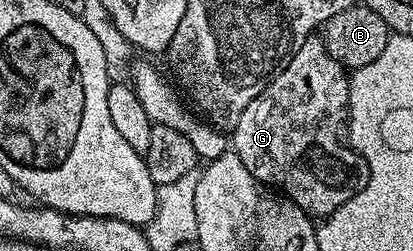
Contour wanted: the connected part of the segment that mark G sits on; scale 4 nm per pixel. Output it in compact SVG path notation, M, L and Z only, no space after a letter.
M313 36L308 38L302 44L302 48L298 48L298 52L294 52L294 56L286 64L283 72L276 75L258 96L254 96L254 100L250 100L250 104L246 104L246 108L242 112L238 124L230 134L231 149L242 160L242 164L246 164L246 168L250 168L253 176L255 176L258 181L264 183L265 186L275 188L277 191L282 192L283 197L289 198L294 204L298 204L298 208L302 208L308 215L316 220L327 218L328 215L332 214L339 206L346 204L346 200L353 198L368 180L367 164L365 164L363 158L361 158L355 150L346 145L345 139L342 137L342 131L345 129L346 119L348 117L348 79L349 75L346 73L346 67L328 53L328 48L324 45L323 37Z

